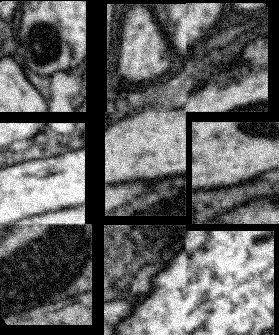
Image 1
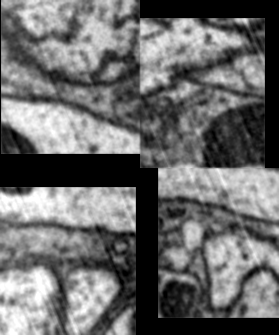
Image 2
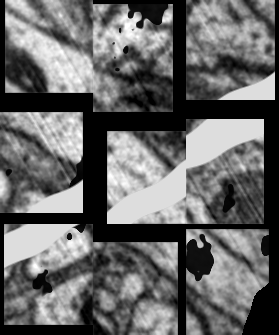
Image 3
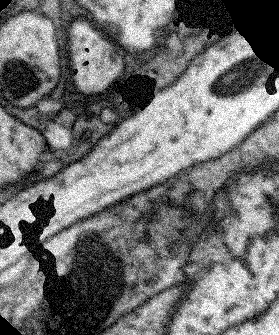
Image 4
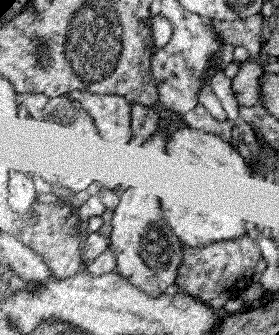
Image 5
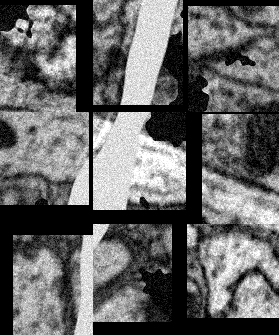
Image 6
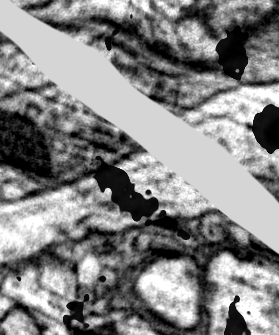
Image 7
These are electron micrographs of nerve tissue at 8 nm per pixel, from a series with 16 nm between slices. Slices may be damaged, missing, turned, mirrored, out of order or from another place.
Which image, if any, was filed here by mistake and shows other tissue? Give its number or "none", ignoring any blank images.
5

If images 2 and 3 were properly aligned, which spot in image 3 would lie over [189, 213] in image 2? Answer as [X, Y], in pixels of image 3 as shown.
[138, 268]

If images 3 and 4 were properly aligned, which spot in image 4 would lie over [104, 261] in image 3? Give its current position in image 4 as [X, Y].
[87, 117]

